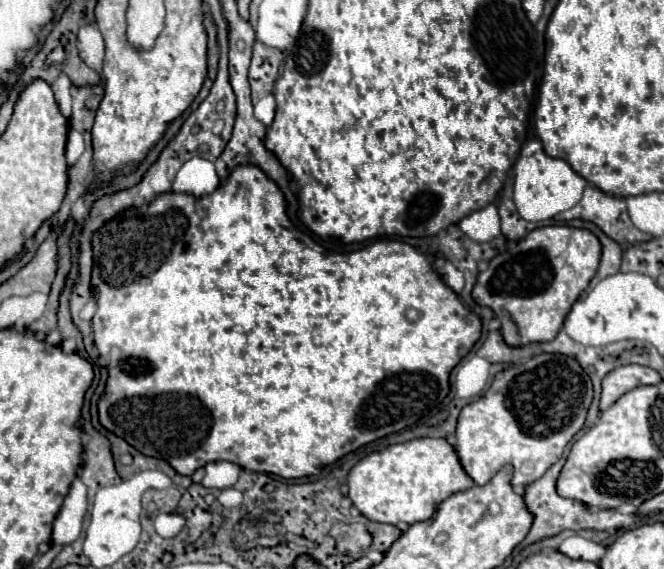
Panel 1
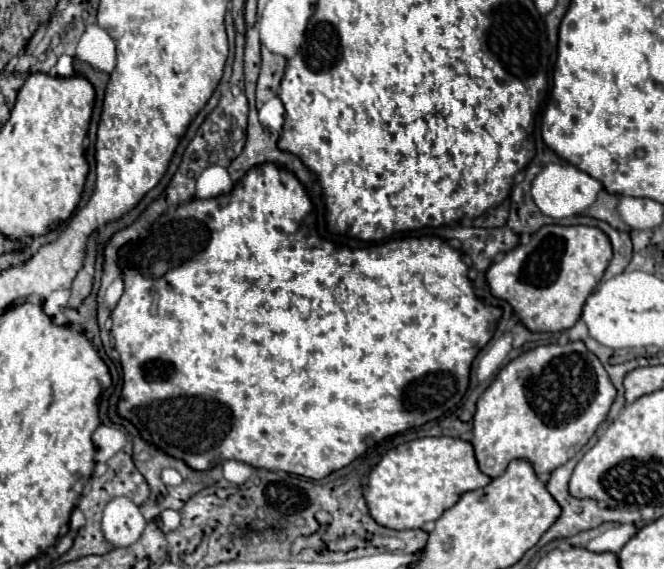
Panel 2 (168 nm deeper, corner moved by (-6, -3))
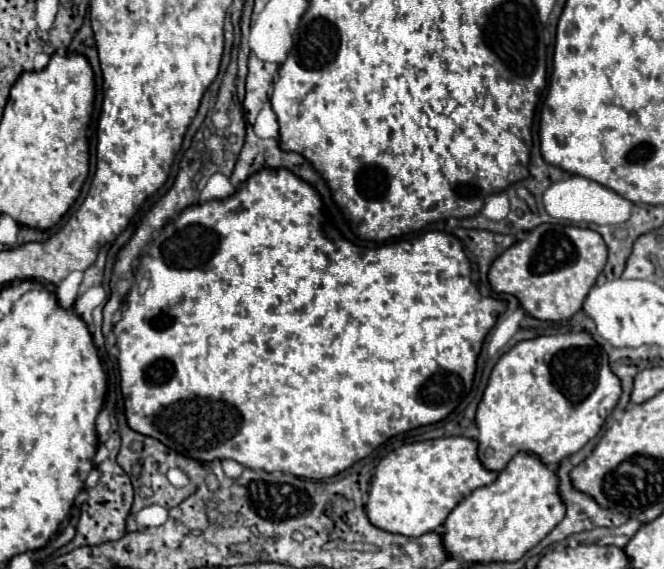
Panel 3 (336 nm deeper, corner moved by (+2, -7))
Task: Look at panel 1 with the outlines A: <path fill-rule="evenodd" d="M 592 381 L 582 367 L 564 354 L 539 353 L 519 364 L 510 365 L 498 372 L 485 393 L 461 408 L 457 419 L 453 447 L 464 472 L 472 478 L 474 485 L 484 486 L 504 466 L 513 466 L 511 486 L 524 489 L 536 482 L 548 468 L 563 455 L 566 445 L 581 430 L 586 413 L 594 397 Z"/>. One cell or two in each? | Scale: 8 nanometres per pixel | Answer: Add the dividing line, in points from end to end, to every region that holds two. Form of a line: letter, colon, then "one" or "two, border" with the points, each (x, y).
A: one

